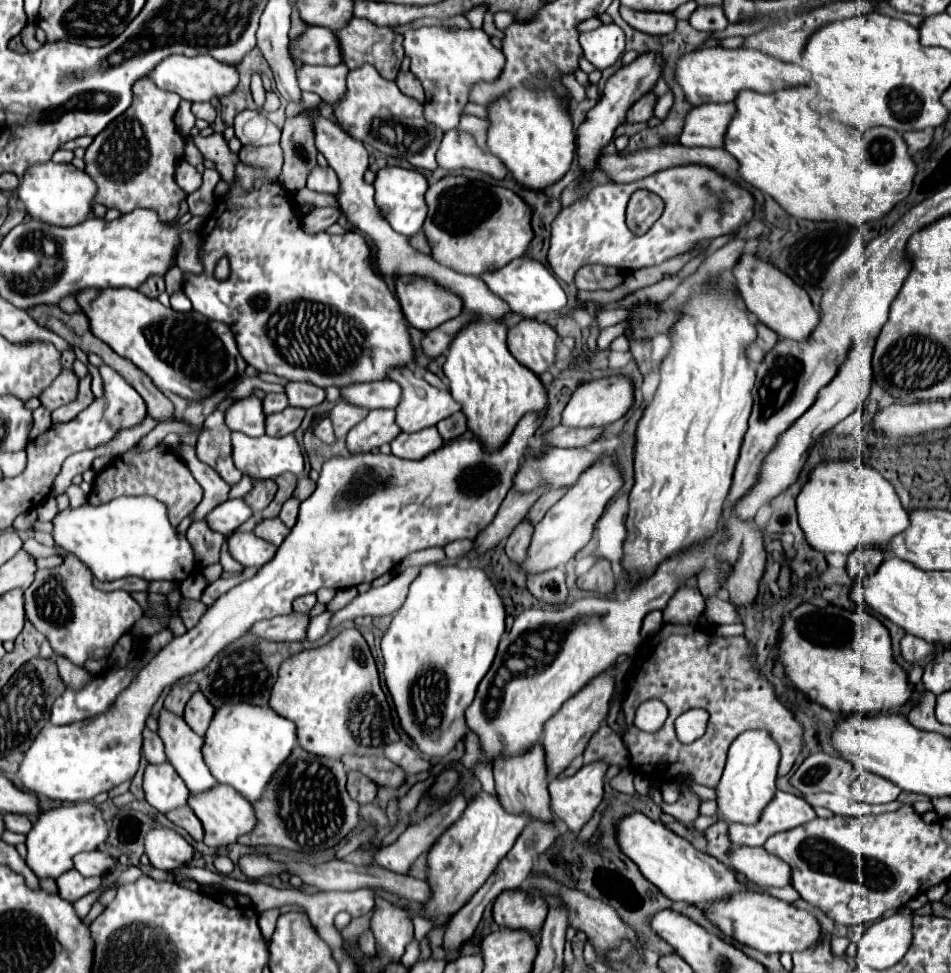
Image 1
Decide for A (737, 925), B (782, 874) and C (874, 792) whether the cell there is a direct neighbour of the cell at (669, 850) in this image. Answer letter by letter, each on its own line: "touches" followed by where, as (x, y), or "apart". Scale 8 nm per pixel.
A: touches (724, 898)
B: touches (731, 868)
C: apart

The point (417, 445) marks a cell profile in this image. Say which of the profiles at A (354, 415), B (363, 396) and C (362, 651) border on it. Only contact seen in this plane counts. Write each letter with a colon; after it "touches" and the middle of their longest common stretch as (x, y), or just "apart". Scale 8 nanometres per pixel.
A: apart
B: apart
C: apart

